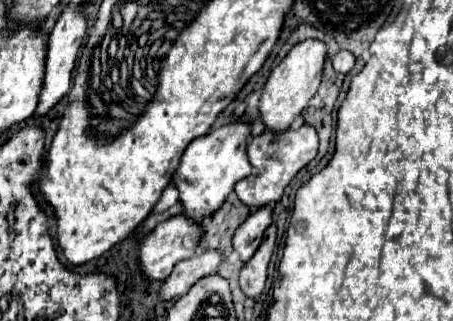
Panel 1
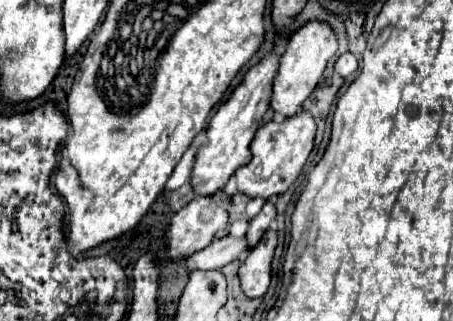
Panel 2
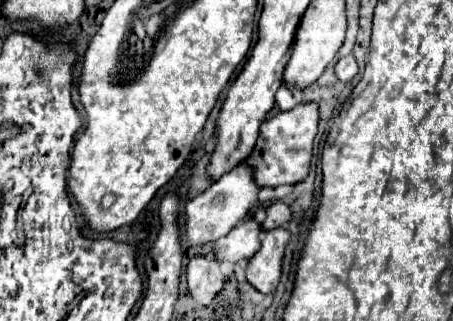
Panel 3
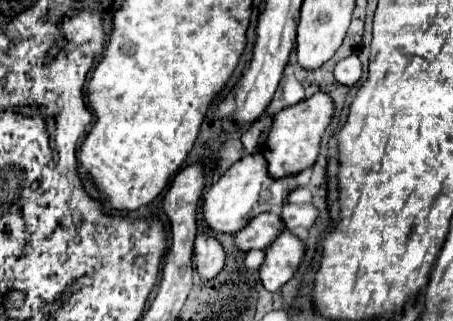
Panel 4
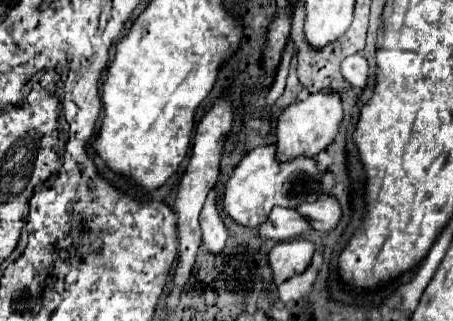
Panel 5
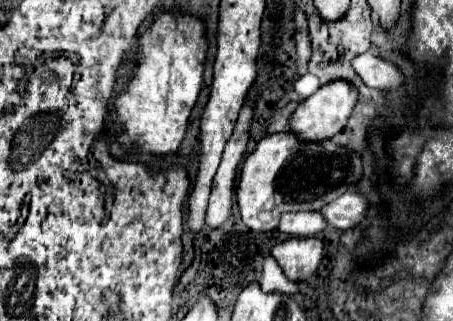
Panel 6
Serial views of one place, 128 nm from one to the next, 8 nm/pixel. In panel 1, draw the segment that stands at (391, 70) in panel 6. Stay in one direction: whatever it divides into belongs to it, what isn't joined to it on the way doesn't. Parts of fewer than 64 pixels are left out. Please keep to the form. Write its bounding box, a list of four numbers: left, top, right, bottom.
[332,50,356,74]

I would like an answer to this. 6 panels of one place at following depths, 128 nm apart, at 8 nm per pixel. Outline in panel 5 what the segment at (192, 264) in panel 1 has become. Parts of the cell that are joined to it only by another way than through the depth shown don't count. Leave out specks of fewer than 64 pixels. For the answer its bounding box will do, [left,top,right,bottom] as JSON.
[258,208,312,242]

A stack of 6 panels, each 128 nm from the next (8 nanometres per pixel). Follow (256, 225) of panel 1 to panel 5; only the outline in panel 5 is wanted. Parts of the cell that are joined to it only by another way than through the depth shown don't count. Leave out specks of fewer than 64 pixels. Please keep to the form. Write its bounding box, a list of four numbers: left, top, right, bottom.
[296,196,342,232]

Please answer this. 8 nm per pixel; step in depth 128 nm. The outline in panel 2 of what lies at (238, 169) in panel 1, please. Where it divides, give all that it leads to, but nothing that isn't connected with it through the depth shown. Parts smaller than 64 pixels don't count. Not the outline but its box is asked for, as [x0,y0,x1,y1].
[192,48,280,196]

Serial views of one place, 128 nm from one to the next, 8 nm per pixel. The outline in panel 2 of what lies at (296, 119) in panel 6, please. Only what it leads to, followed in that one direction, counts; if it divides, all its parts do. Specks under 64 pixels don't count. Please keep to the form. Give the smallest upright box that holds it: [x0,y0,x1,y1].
[236,110,316,200]

